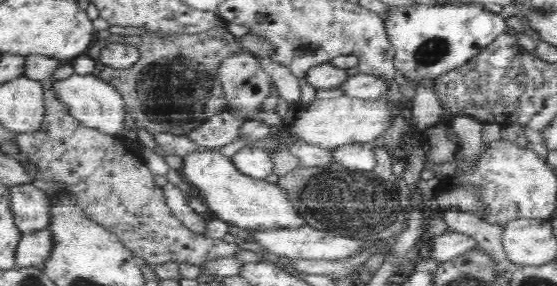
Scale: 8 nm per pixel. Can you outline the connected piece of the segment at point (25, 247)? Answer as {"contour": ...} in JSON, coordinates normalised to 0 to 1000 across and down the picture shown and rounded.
{"contour":[[[90,804],[41,818],[29,878],[31,934],[61,934],[83,920],[99,878],[99,822]]]}

